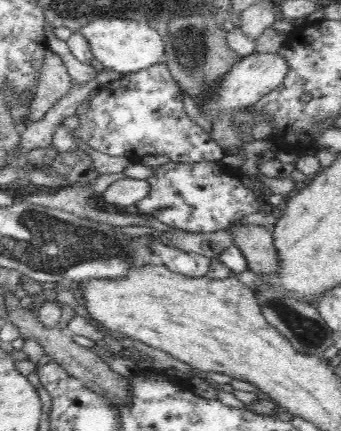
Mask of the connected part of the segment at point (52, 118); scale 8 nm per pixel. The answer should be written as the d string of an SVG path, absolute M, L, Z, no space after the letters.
M88 81L83 84L74 84L70 93L64 99L60 99L52 109L45 113L44 118L38 122L32 122L25 129L21 129L21 149L29 152L32 149L48 147L52 145L55 130L58 129L67 117L76 115L78 107L88 98L91 90L99 86L96 81Z

